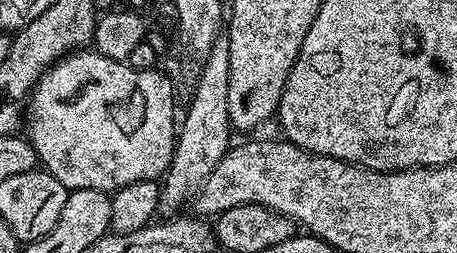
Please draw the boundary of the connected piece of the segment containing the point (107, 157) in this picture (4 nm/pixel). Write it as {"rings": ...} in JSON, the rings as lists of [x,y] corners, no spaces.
{"rings":[[[84,48],[74,51],[59,59],[54,65],[46,67],[40,74],[34,90],[29,95],[29,101],[25,107],[25,137],[31,143],[31,147],[37,152],[39,166],[46,170],[61,184],[67,187],[68,191],[80,190],[81,188],[93,188],[94,190],[106,190],[114,192],[125,188],[125,184],[137,182],[150,182],[158,179],[167,173],[167,167],[171,165],[171,157],[175,151],[175,135],[177,133],[177,110],[171,107],[171,97],[175,90],[165,75],[159,74],[158,69],[138,70],[128,66],[126,62],[109,60],[109,56],[101,56],[94,48]]]}

